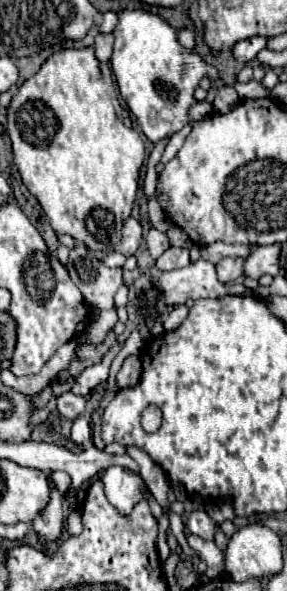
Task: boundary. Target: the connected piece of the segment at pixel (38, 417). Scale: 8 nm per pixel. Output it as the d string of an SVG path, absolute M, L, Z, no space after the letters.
M53 395L53 397L50 399L50 401L47 403L47 405L43 408L35 412L31 418L30 418L30 426L32 428L36 427L38 424L44 422L48 415L56 410L57 406L57 397L56 395Z

